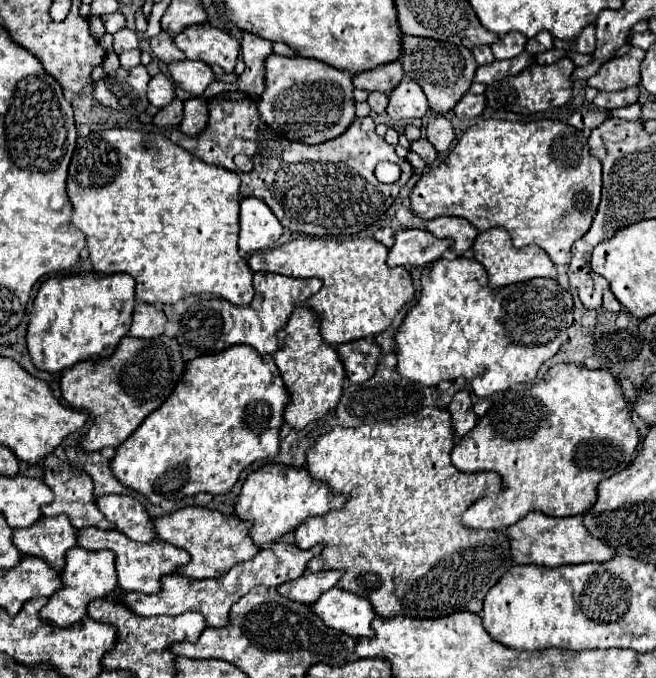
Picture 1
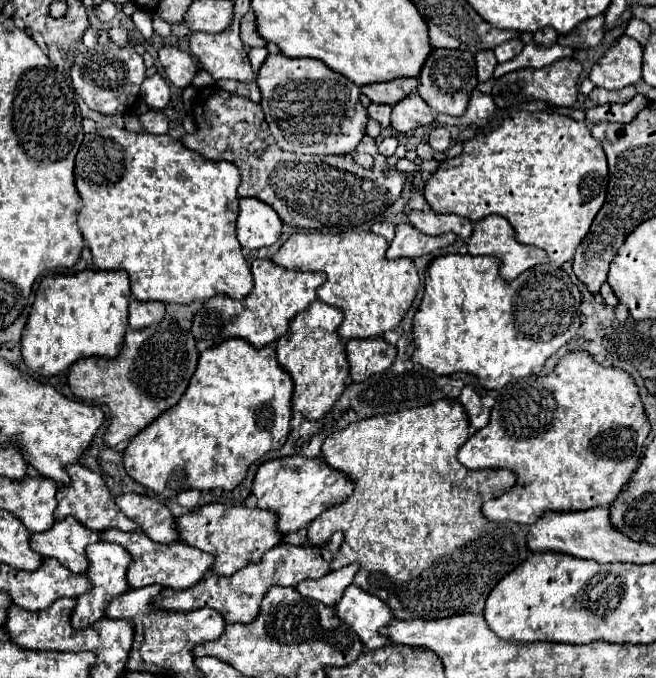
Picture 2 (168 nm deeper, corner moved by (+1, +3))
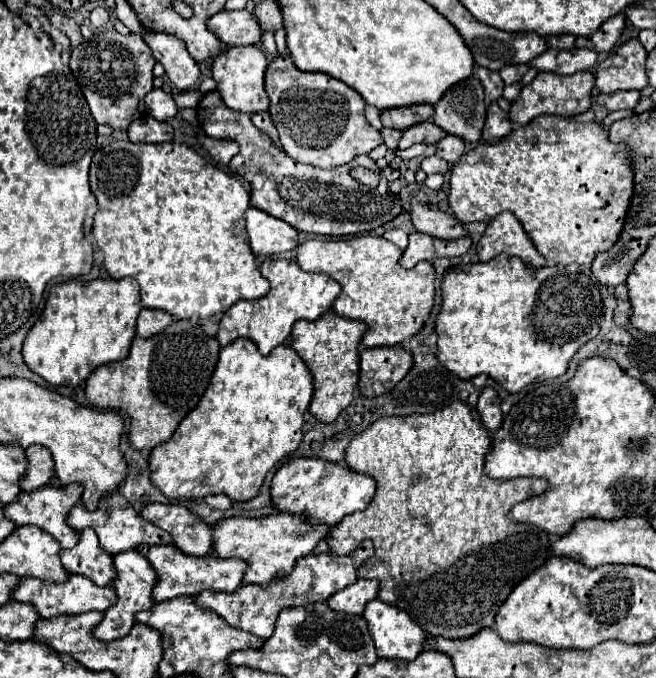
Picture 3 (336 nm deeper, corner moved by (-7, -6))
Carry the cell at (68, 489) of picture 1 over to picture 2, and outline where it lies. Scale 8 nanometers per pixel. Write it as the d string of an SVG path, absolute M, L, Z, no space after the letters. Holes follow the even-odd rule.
M73 464L73 466L69 466L69 476L71 476L71 484L69 486L61 486L57 490L57 508L55 508L55 518L57 520L73 516L73 518L77 518L83 526L87 526L93 532L103 532L103 530L109 530L109 528L119 528L123 532L137 532L139 530L137 522L129 520L117 508L115 498L111 496L107 484L103 482L103 478L97 472L93 472L93 470L85 468L85 466Z

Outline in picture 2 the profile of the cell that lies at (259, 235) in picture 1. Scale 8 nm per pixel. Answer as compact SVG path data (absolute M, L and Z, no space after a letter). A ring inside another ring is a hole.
M257 198L239 200L237 238L243 248L257 250L257 248L275 244L281 236L281 228L283 228L283 222L271 206L263 204Z

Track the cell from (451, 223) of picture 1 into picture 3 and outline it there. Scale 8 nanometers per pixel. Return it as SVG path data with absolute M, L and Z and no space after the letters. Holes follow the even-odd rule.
M419 193L419 195L411 197L411 205L413 205L411 219L419 233L433 235L443 241L447 241L447 239L451 241L451 239L459 239L459 237L467 235L465 227L461 223L457 223L457 219L453 219L453 215L447 215L439 209L427 205L425 195Z

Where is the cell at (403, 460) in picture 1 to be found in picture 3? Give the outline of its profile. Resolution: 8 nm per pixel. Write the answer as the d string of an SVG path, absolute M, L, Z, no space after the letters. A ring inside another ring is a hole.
M451 403L449 407L435 411L431 415L411 415L411 417L381 417L377 419L371 427L367 427L361 435L357 435L347 451L345 451L345 463L357 471L357 473L365 473L369 477L373 477L377 481L377 491L373 501L369 503L369 507L365 511L357 511L351 515L345 515L345 519L341 519L335 527L329 529L325 541L329 545L329 551L335 555L349 555L363 539L371 539L375 543L375 557L369 563L363 563L357 569L359 577L369 577L369 567L373 567L375 571L375 579L381 581L379 583L379 599L385 601L387 605L393 605L401 611L409 611L409 617L427 633L427 635L441 635L441 637L449 637L449 639L463 639L463 637L471 637L473 633L477 633L483 627L491 627L497 609L501 607L501 603L507 599L507 595L517 587L519 581L523 581L527 577L527 573L535 571L537 567L541 567L547 557L549 557L549 537L545 531L533 527L533 525L523 525L523 523L515 523L509 521L505 515L507 511L515 505L521 503L529 497L541 495L547 489L547 481L545 479L511 479L511 481L497 481L491 479L483 473L483 457L487 453L491 445L491 437L485 431L485 427L481 425L479 413L475 407L467 405L467 403Z

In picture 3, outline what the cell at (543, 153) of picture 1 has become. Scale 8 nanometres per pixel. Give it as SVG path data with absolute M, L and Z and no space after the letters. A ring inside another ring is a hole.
M541 115L511 131L497 143L479 143L467 151L451 169L449 207L459 223L489 223L495 215L511 211L523 225L535 249L555 265L589 265L597 253L607 251L621 233L621 211L631 195L629 147L609 143L605 129L591 123L575 123L559 115Z

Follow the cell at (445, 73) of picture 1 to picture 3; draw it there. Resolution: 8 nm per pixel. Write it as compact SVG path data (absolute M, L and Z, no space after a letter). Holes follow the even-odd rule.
M471 75L455 83L435 105L433 121L447 133L475 143L481 139L487 105L483 101L481 81Z

